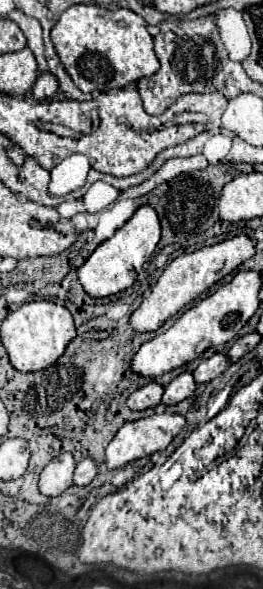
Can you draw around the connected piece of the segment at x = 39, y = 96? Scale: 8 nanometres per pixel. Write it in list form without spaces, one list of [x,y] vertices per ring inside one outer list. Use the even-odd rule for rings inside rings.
[[[41,73],[33,85],[33,97],[37,101],[51,99],[57,93],[57,77],[51,73]]]

